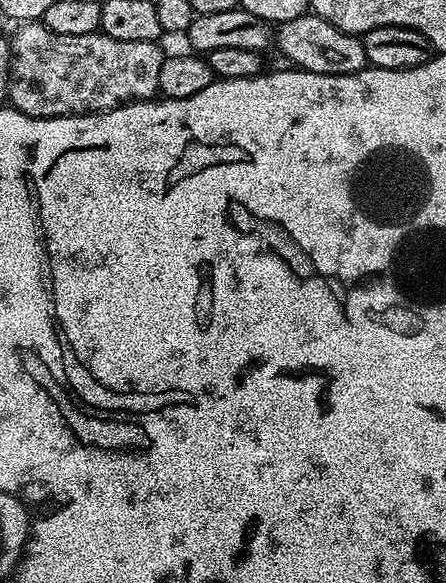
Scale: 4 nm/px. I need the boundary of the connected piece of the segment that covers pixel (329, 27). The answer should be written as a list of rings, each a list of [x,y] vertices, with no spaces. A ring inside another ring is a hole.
[[[315,14],[290,18],[290,22],[275,25],[274,48],[275,44],[277,50],[292,63],[289,65],[295,66],[301,72],[337,76],[354,74],[369,67],[364,42],[359,35],[338,30],[338,26]]]

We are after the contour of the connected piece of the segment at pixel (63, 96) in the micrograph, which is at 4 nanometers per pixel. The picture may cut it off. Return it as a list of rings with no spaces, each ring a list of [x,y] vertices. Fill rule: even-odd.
[[[24,22],[16,37],[11,37],[12,81],[8,83],[11,107],[27,116],[86,116],[90,112],[108,112],[134,100],[151,100],[160,91],[158,73],[166,55],[157,41],[118,42],[103,32],[94,34],[54,34],[42,22]]]

